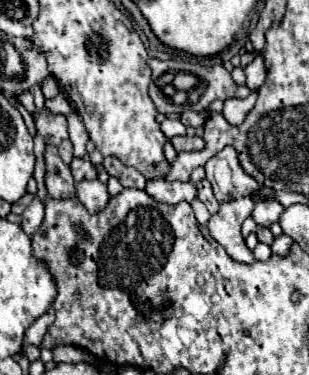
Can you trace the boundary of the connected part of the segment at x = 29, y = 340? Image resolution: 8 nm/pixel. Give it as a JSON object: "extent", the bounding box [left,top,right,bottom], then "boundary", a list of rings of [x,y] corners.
{"extent":[25,308,55,346],"boundary":[[[49,308],[47,314],[43,314],[41,318],[37,318],[29,326],[29,330],[25,332],[25,344],[39,346],[41,340],[43,340],[43,336],[45,336],[45,332],[47,332],[47,328],[49,328],[49,324],[53,324],[53,320],[55,320],[55,312],[53,312],[53,308]]]}

